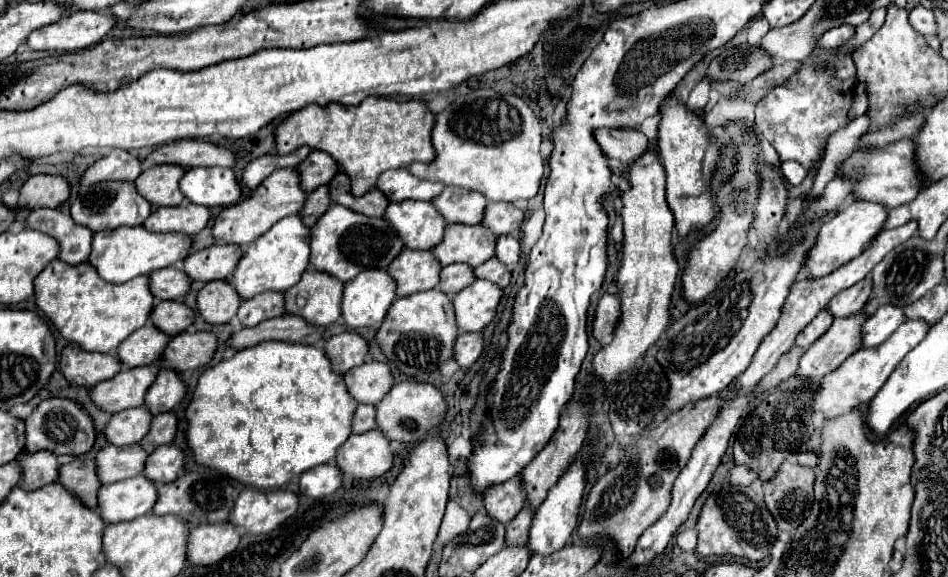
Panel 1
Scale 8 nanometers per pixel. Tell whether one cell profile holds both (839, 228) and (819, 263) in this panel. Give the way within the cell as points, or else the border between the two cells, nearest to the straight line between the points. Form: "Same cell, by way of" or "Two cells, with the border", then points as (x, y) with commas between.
Same cell, by way of (829, 248)

